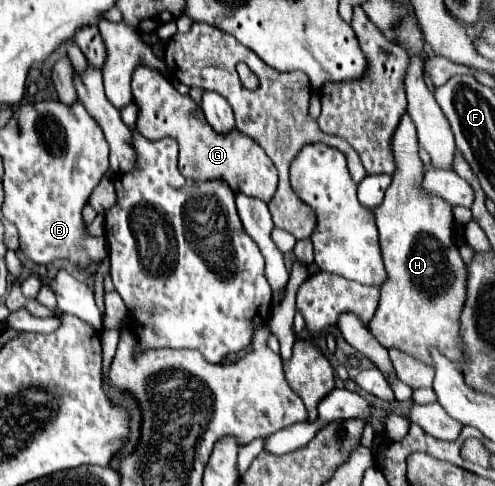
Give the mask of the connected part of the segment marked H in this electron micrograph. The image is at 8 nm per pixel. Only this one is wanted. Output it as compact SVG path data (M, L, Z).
M404 112L400 118L400 124L392 136L390 144L396 170L392 174L392 184L386 190L384 202L374 210L376 214L376 226L380 232L380 248L382 258L386 266L386 282L380 288L380 304L378 310L370 322L372 336L386 348L398 348L400 352L434 366L434 360L430 356L430 348L436 348L446 358L450 358L454 364L462 366L466 362L464 356L464 342L460 336L460 314L466 304L466 280L468 280L468 268L464 260L460 258L458 246L452 240L452 206L442 198L422 192L422 176L426 172L420 156L418 156L418 140L416 140L416 126L412 126L410 114Z

